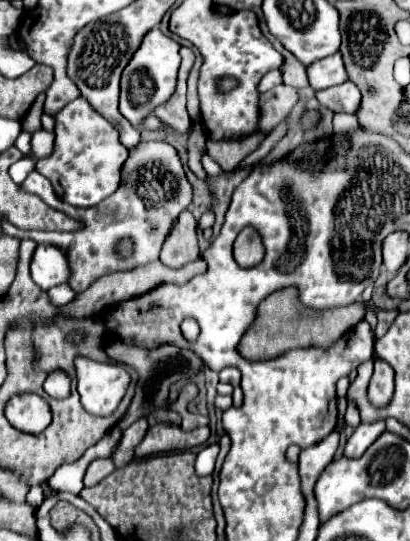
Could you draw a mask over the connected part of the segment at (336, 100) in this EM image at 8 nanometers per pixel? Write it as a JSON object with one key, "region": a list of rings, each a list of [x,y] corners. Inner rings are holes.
{"region":[[[345,82],[345,84],[317,92],[317,100],[333,112],[355,114],[361,102],[361,92],[353,82]]]}

